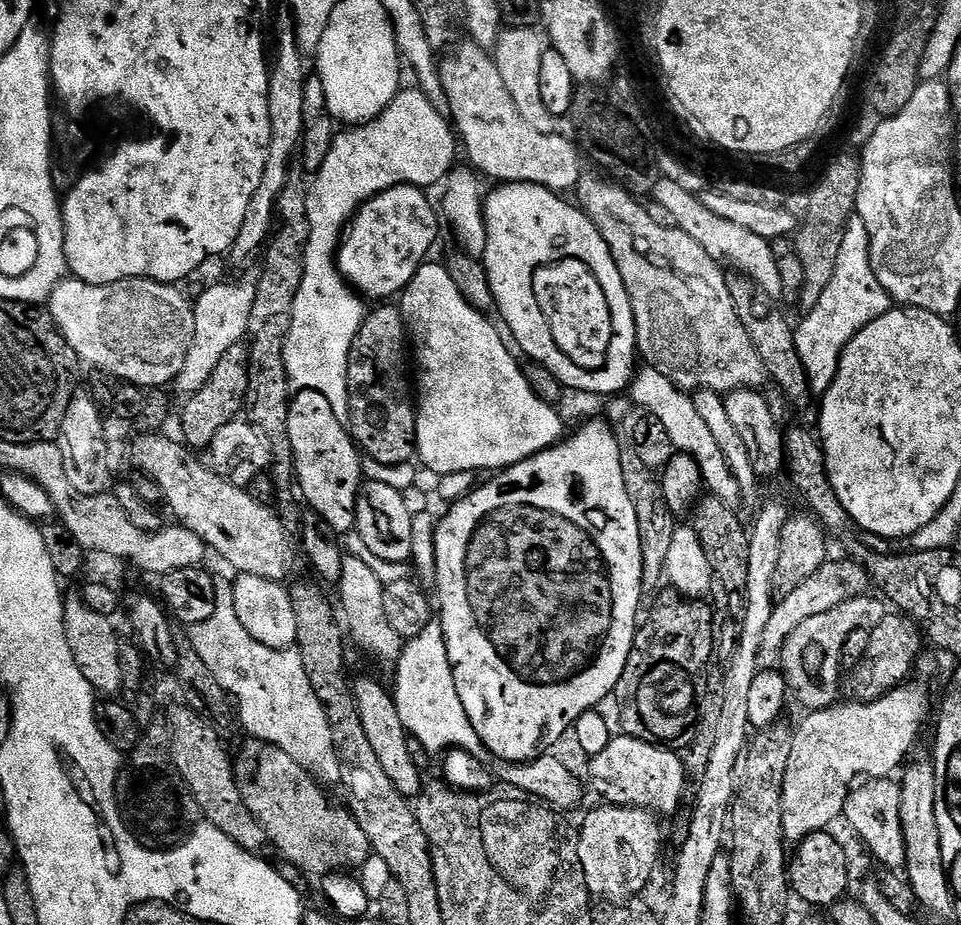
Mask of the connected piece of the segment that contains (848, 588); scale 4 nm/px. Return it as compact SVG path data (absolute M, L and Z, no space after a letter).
M851 558L834 560L820 567L818 574L810 574L810 578L806 578L806 582L802 582L802 586L794 590L794 594L783 597L775 605L763 638L763 643L768 648L769 646L773 650L783 648L786 638L794 634L794 630L798 630L798 626L802 626L806 618L814 618L814 614L826 614L826 610L834 610L834 606L852 600L856 596L865 595L869 591L870 577L863 566Z

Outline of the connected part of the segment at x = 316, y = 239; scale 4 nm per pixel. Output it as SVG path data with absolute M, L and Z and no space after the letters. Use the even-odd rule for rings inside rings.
M419 87L405 88L386 106L378 118L367 124L357 124L336 134L329 154L320 169L311 177L312 185L306 188L308 206L308 241L304 243L304 277L295 295L291 311L291 326L284 340L283 360L286 364L288 387L293 393L314 392L322 394L339 420L347 421L348 370L350 346L358 334L366 315L365 301L346 283L336 266L336 253L342 233L362 205L398 184L425 186L435 180L443 181L457 163L458 140L445 115L425 98Z

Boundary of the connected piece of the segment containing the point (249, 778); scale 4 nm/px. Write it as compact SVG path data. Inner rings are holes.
M251 738L245 741L240 753L235 753L234 756L238 794L242 794L246 810L250 810L252 817L262 826L267 843L271 847L273 844L285 856L284 860L289 865L299 869L301 873L309 872L315 878L323 878L334 872L359 869L367 862L372 852L372 843L366 838L366 834L362 834L362 826L358 826L347 807L335 808L312 773L305 772L301 764L294 762L294 758L290 758L290 754L286 754L284 750L278 750L278 746Z

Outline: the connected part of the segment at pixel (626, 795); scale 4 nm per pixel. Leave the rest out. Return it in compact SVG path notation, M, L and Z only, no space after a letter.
M616 734L606 746L606 750L591 757L589 764L592 764L588 768L589 774L592 775L592 788L604 799L601 801L609 805L646 808L668 818L679 812L685 803L684 764L681 757L671 748L647 744L631 734Z

